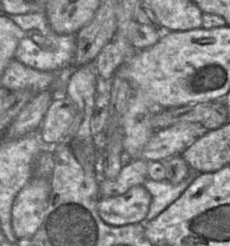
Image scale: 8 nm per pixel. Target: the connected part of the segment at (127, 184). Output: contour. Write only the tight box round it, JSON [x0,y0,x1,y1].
[99,158,148,198]

